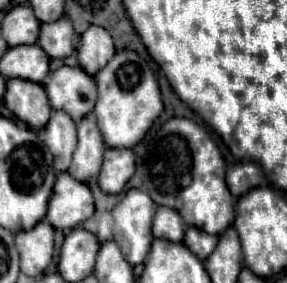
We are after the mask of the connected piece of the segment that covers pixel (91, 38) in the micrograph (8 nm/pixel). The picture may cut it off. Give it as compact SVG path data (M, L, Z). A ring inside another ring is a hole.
M90 26L80 38L80 48L78 48L80 68L86 74L96 76L98 70L102 70L102 66L106 66L106 62L112 56L114 56L112 36L100 26Z

